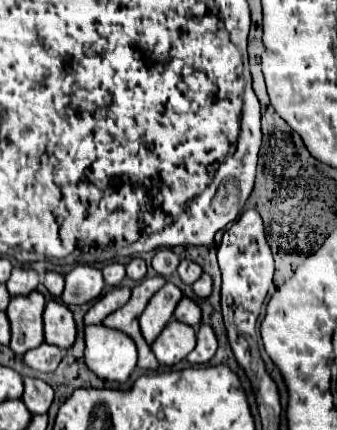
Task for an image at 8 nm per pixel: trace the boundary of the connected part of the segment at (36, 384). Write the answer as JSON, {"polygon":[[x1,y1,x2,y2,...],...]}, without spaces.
{"polygon":[[23,378,25,390,21,400,29,408,31,414,47,414,53,402,53,388,39,378]]}

